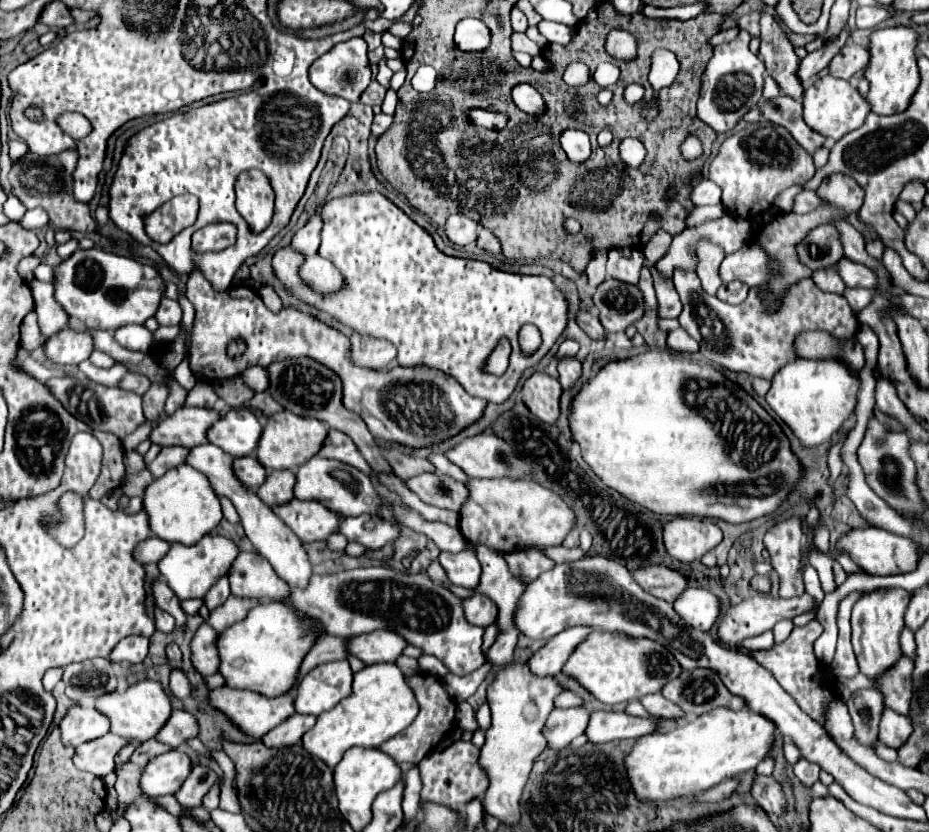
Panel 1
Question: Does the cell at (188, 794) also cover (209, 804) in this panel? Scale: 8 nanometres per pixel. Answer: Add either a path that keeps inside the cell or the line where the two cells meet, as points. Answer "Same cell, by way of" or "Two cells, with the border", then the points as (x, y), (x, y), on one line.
Two cells, with the border (202, 805), (202, 800), (205, 798), (208, 790), (220, 778)

